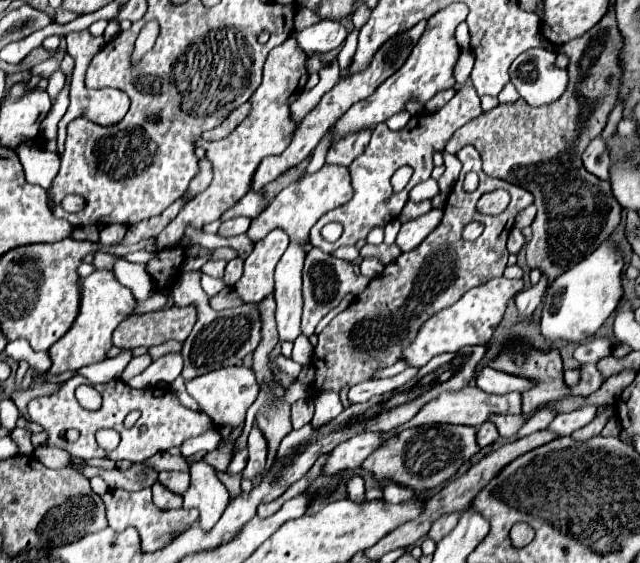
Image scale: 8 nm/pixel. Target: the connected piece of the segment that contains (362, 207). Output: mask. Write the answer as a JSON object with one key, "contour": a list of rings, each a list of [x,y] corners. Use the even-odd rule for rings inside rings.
{"contour":[[[463,85],[457,89],[455,97],[443,105],[439,111],[435,113],[423,113],[423,115],[415,115],[411,117],[411,121],[399,129],[399,131],[391,131],[385,123],[379,123],[375,129],[373,129],[373,135],[371,135],[371,141],[367,145],[367,149],[363,151],[363,155],[359,155],[351,165],[349,165],[349,171],[351,171],[351,181],[353,181],[353,189],[355,189],[355,195],[349,203],[325,213],[319,221],[312,227],[310,231],[311,243],[320,248],[325,253],[331,253],[335,251],[337,247],[341,245],[355,245],[359,239],[365,239],[367,233],[379,225],[387,225],[389,221],[397,219],[403,205],[407,203],[407,195],[411,191],[413,185],[425,181],[431,177],[431,171],[433,171],[433,155],[443,151],[447,141],[453,137],[453,133],[463,127],[465,123],[469,123],[471,119],[479,117],[483,111],[481,111],[481,105],[479,105],[479,95],[475,93],[473,85]],[[403,165],[409,165],[413,171],[413,177],[411,181],[407,183],[407,187],[399,193],[395,193],[391,189],[391,175],[403,167]],[[329,221],[339,221],[343,225],[343,235],[335,241],[335,243],[329,243],[322,235],[322,228],[329,223]]]}

